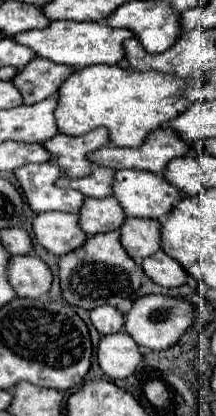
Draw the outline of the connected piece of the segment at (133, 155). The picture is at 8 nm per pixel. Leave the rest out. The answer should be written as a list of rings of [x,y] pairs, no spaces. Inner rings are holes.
[[[154,130],[146,136],[142,146],[136,148],[114,148],[114,146],[102,146],[96,152],[92,152],[88,158],[92,164],[108,166],[112,170],[132,168],[132,170],[146,170],[146,172],[164,172],[166,164],[172,158],[188,154],[192,148],[188,148],[188,142],[180,140],[172,130]]]

